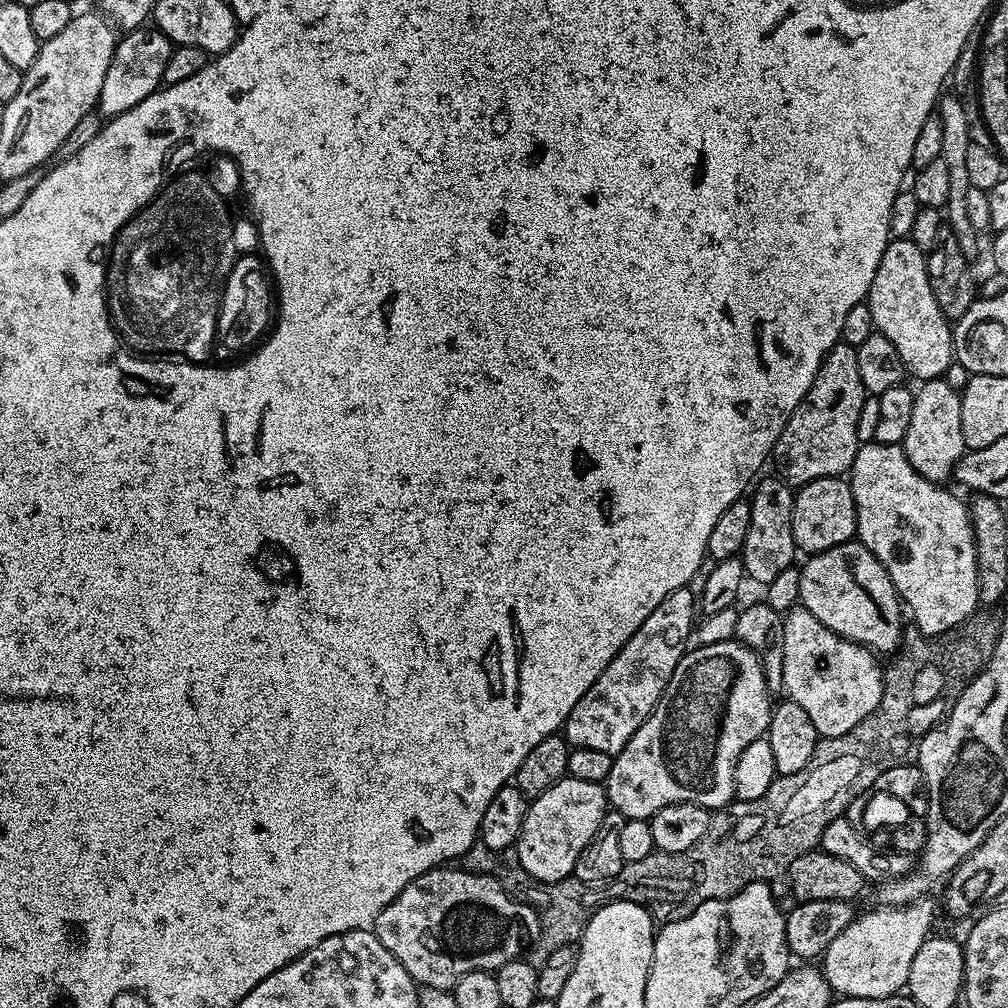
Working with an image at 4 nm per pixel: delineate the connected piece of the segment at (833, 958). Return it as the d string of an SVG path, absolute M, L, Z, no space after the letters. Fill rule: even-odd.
M930 898L916 900L912 904L898 908L882 906L877 908L878 910L857 915L850 926L834 938L822 957L820 969L832 990L843 997L862 998L890 997L901 993L907 987L910 965L914 962L915 955L932 932L930 928L934 922L936 908L938 912L938 906L931 900Z

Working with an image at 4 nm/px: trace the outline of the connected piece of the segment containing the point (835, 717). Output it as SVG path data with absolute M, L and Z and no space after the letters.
M797 606L784 616L784 692L787 699L798 702L814 722L817 737L844 735L853 730L879 706L884 688L885 669L880 666L877 653L839 636L834 630L822 626L810 610Z

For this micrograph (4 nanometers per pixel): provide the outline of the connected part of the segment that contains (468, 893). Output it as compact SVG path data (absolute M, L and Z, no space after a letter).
M441 866L414 878L414 882L378 914L370 928L376 933L378 942L406 966L417 985L451 990L458 978L471 972L495 973L506 962L517 959L522 949L537 939L541 917L530 905L519 902L517 897L505 892L495 875L483 876L480 870L465 870L460 866Z

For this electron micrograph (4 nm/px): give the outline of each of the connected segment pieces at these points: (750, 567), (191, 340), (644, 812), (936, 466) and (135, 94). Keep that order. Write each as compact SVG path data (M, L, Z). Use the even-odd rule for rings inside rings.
M765 475L755 481L750 492L750 530L742 559L749 581L757 580L760 586L767 586L782 574L782 570L793 567L798 549L792 533L792 511L794 510L794 492L787 480L779 475ZM756 488L756 489L755 489Z
M188 171L173 175L113 240L106 261L106 299L112 327L133 353L171 354L188 362L204 362L209 359L220 299L228 279L233 279L238 251L227 202L202 173Z
M735 638L717 644L702 644L693 647L693 649L693 652L692 649L685 651L684 657L678 662L678 666L674 666L674 674L670 678L670 682L664 687L664 692L660 695L656 708L644 719L642 726L632 735L630 742L626 742L626 746L615 756L610 766L610 774L606 781L608 802L615 811L620 812L627 819L649 821L658 810L662 810L662 806L670 806L678 802L701 804L709 810L719 810L725 805L731 804L736 794L734 790L734 766L738 766L738 758L742 758L742 750L746 750L746 746L750 746L750 742L761 739L767 733L774 700L768 691L768 683L764 677L764 668L760 664L759 656Z
M947 379L926 380L914 392L914 411L910 418L910 430L902 445L910 466L922 474L922 478L944 482L956 470L956 464L966 451L962 438L962 414L960 392L947 384Z
M154 26L135 28L132 32L124 32L116 41L114 58L110 62L110 70L106 70L106 78L102 81L102 94L98 105L101 117L111 118L126 114L138 102L145 100L151 92L161 87L166 62L170 62L173 43Z

